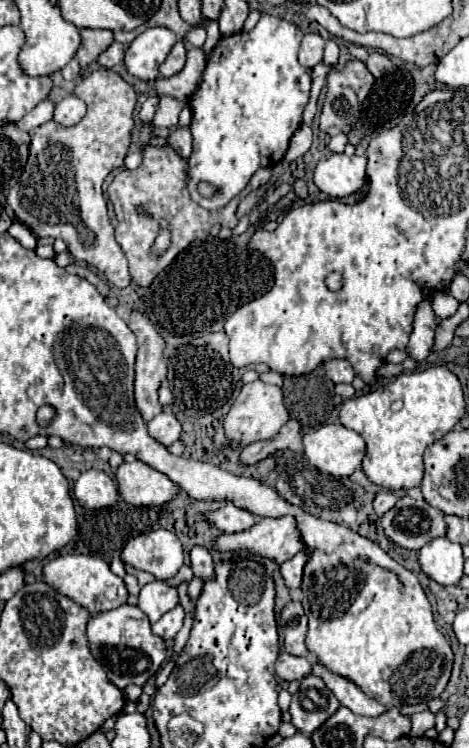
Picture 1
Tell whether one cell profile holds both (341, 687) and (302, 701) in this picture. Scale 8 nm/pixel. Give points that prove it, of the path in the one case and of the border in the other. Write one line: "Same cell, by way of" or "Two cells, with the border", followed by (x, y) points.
Two cells, with the border (312, 673), (323, 677), (327, 688), (330, 688), (331, 692), (337, 697), (337, 700), (339, 700), (340, 706)

